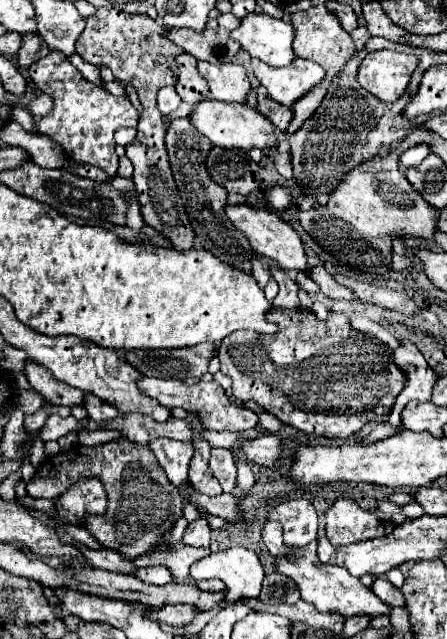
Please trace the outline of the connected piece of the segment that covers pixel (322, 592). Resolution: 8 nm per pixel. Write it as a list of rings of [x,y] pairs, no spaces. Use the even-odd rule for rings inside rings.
[[[310,544],[306,548],[288,548],[288,554],[284,558],[276,558],[276,570],[290,576],[300,592],[302,592],[302,598],[306,602],[312,602],[318,610],[322,612],[336,612],[344,618],[350,618],[350,616],[356,616],[356,614],[366,614],[370,618],[378,618],[382,614],[390,616],[392,614],[392,606],[384,604],[368,586],[364,586],[360,582],[360,578],[354,578],[348,574],[348,570],[340,568],[340,566],[326,566],[318,560],[316,556],[316,546]],[[312,550],[312,556],[308,556]]]

